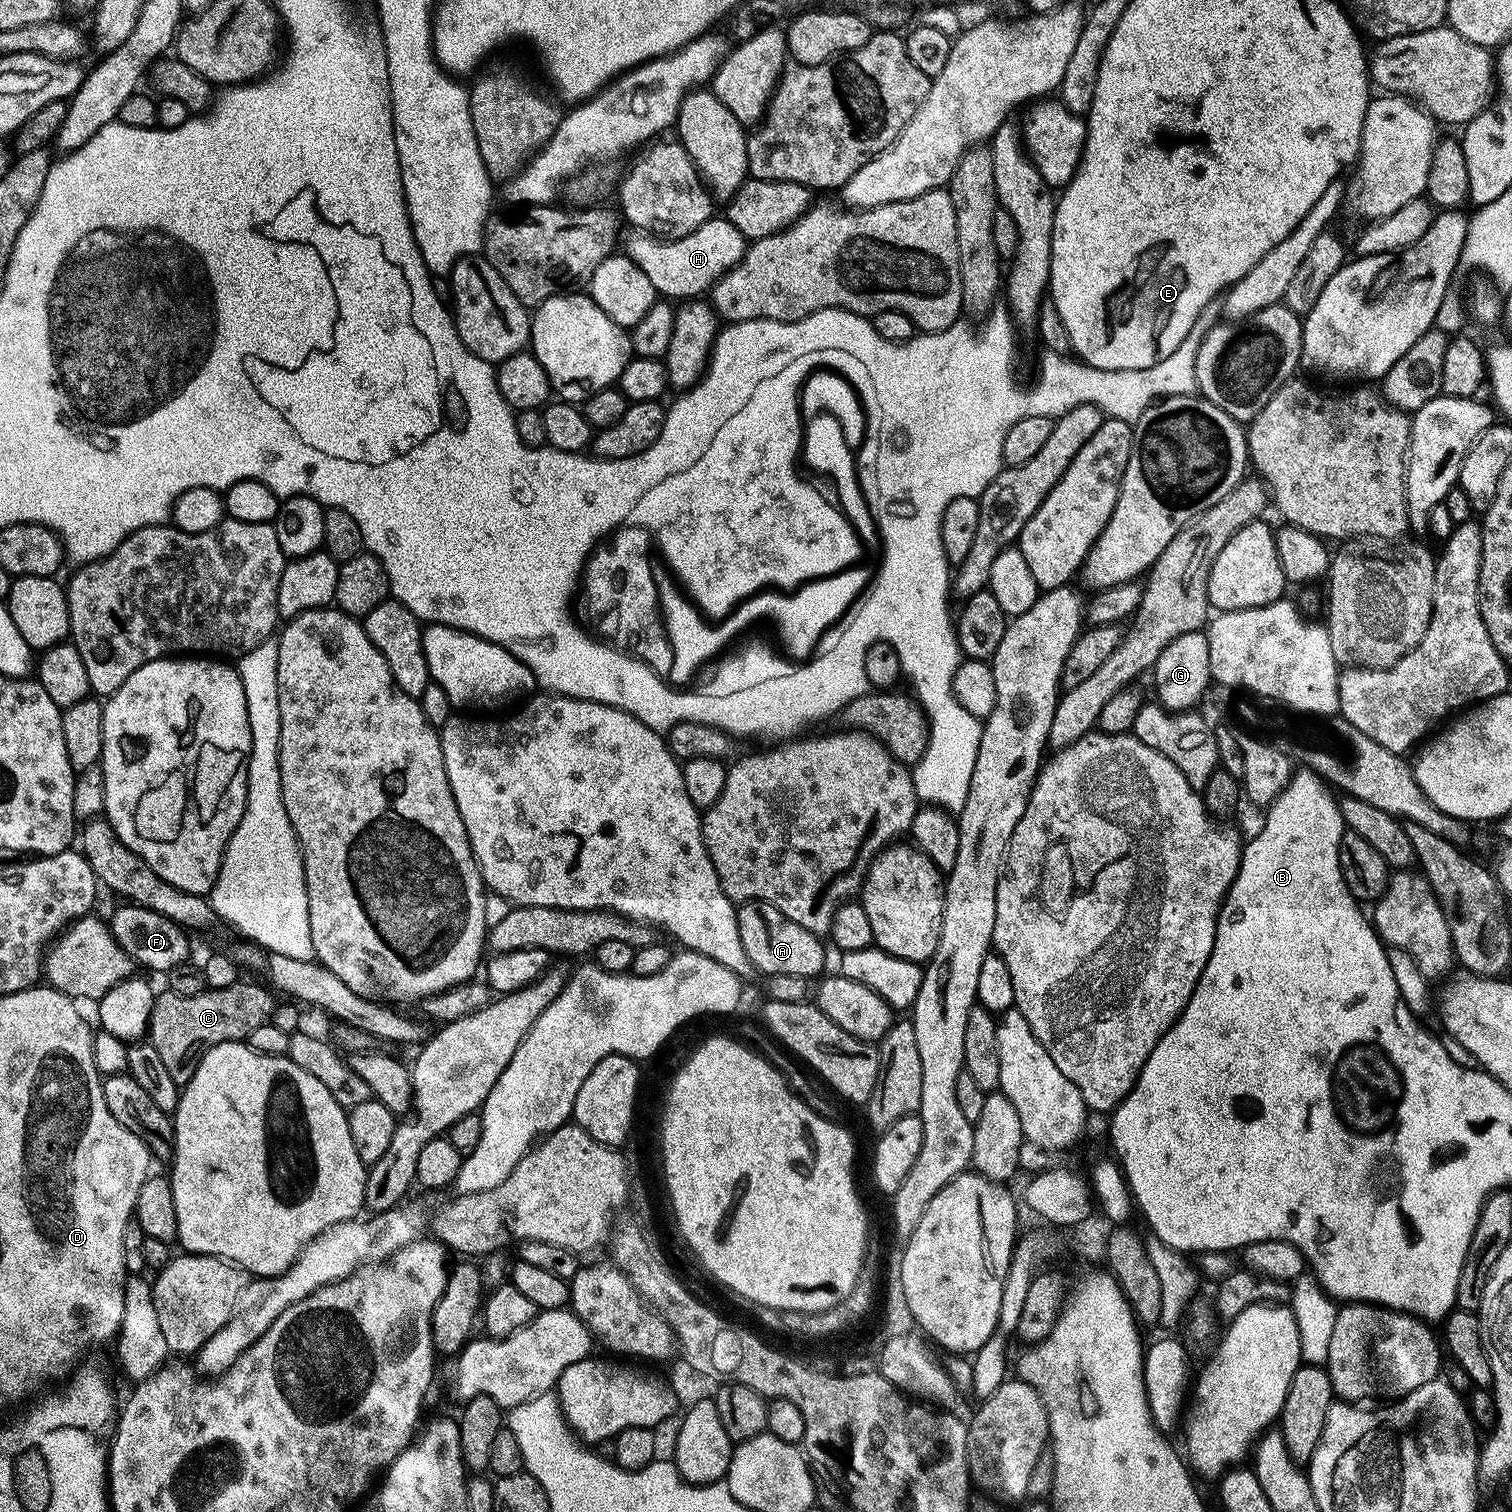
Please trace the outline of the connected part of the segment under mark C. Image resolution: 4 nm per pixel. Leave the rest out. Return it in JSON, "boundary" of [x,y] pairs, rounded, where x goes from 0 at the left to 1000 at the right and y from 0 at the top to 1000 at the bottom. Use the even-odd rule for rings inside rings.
{"boundary":[[[157,649],[147,655],[138,653],[121,659],[119,656],[108,656],[103,659],[99,671],[97,687],[104,694],[112,713],[120,718],[128,713],[131,702],[140,693],[147,689],[161,689],[171,679],[178,677],[181,672],[181,657],[174,650]]]}

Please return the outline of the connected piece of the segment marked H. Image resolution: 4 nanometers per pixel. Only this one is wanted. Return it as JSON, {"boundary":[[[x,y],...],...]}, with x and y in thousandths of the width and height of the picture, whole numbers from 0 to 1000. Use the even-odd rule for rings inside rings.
{"boundary":[[[480,144],[468,146],[462,152],[448,159],[437,158],[428,155],[418,155],[414,169],[430,184],[430,188],[437,196],[463,197],[474,185],[482,180],[492,170],[493,159]]]}

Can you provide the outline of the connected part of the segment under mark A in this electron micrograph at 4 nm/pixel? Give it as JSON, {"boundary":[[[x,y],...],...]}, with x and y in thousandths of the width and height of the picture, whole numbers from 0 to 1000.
{"boundary":[[[495,595],[487,600],[487,606],[488,618],[491,620],[491,628],[500,640],[501,644],[506,646],[512,644],[528,644],[540,647],[546,642],[543,620],[528,612],[528,610],[522,610],[522,607],[520,607],[520,604],[515,603],[511,598],[508,598],[505,595]]]}

